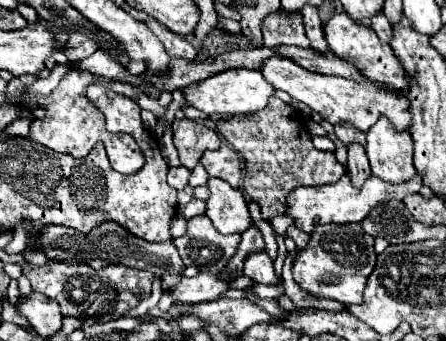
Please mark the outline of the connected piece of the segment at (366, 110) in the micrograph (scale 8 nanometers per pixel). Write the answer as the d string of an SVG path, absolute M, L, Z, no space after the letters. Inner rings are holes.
M271 57L267 63L263 63L261 73L275 89L281 89L281 91L289 93L293 99L305 103L331 125L349 123L355 129L367 133L377 123L377 119L381 115L385 115L391 121L391 125L395 127L395 131L409 129L409 123L411 123L409 99L403 93L383 91L373 83L357 83L357 81L349 81L343 77L317 75L317 73L305 71L303 67L299 67L297 63L293 63L289 59L279 59L279 57Z

